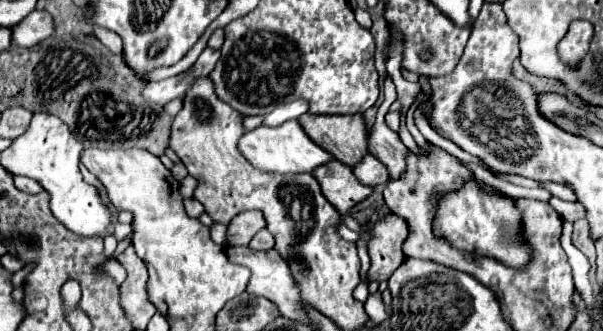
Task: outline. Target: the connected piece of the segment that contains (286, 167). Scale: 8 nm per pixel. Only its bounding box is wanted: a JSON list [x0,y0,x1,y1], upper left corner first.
[239,120,333,174]

